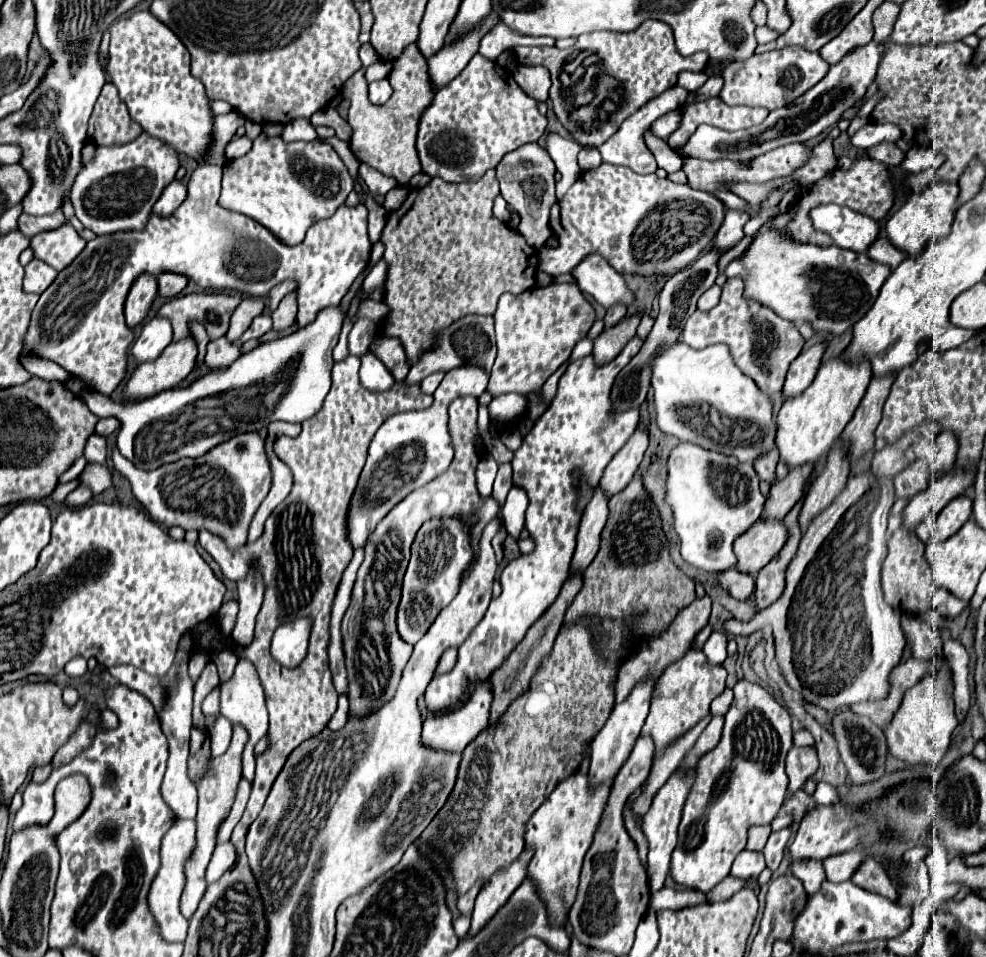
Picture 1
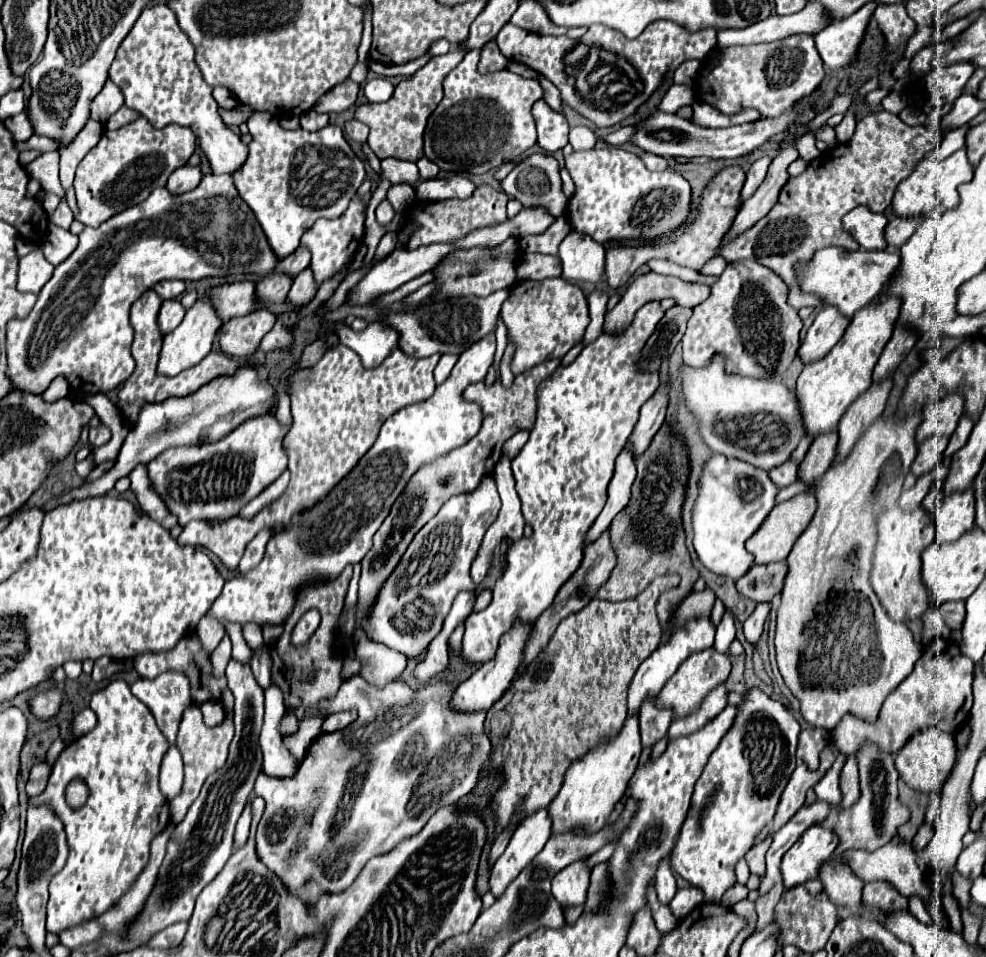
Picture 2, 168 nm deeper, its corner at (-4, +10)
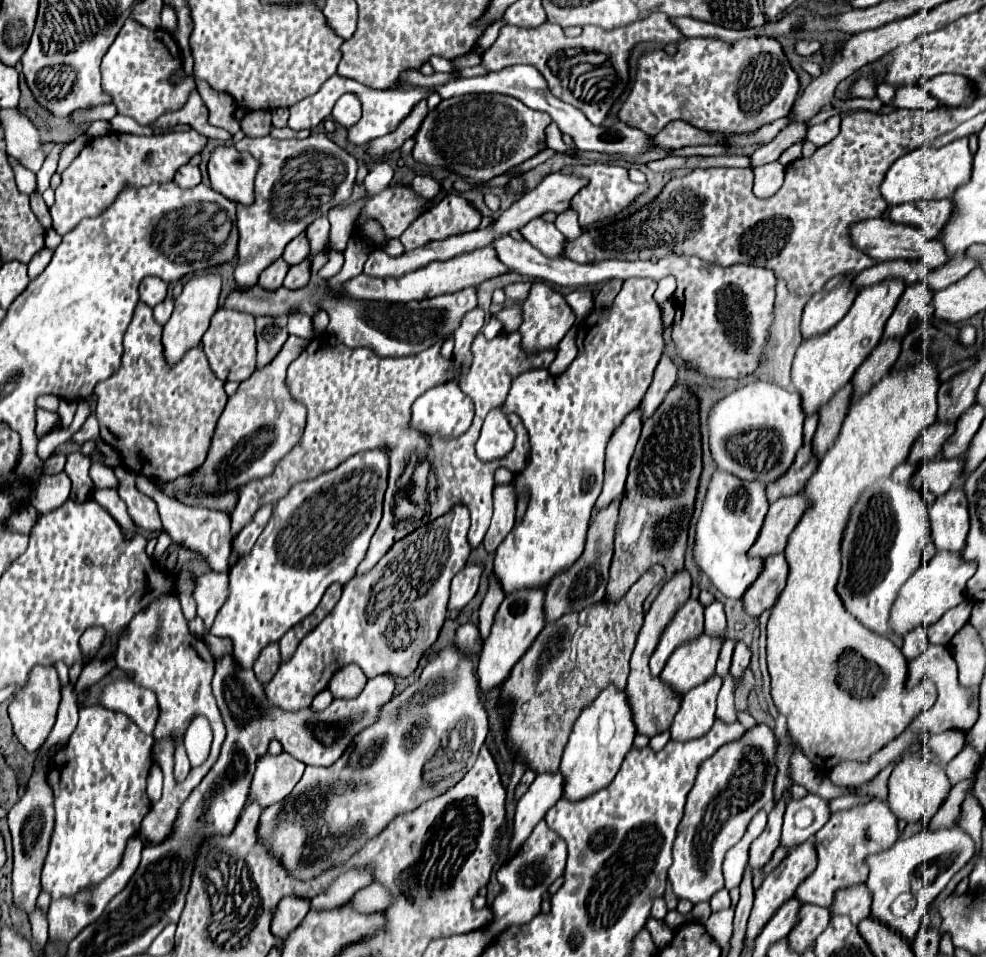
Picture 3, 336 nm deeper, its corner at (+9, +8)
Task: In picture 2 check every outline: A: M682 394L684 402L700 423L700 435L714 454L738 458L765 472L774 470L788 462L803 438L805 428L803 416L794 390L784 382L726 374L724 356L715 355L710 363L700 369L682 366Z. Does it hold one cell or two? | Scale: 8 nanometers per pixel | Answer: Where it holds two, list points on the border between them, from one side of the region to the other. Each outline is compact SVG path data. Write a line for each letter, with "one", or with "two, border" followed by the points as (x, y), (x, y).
A: one

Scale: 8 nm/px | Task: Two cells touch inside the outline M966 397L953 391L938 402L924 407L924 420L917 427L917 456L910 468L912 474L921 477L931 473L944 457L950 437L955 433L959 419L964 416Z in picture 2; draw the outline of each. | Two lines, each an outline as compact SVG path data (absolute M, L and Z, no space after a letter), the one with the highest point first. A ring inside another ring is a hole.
M953 391L938 402L924 407L924 420L916 431L917 445L934 435L951 437L955 433L959 419L964 416L964 405L966 397L961 392Z
M934 435L924 440L918 445L917 456L910 468L911 473L917 477L931 473L937 463L942 461L949 442L950 437L946 435Z

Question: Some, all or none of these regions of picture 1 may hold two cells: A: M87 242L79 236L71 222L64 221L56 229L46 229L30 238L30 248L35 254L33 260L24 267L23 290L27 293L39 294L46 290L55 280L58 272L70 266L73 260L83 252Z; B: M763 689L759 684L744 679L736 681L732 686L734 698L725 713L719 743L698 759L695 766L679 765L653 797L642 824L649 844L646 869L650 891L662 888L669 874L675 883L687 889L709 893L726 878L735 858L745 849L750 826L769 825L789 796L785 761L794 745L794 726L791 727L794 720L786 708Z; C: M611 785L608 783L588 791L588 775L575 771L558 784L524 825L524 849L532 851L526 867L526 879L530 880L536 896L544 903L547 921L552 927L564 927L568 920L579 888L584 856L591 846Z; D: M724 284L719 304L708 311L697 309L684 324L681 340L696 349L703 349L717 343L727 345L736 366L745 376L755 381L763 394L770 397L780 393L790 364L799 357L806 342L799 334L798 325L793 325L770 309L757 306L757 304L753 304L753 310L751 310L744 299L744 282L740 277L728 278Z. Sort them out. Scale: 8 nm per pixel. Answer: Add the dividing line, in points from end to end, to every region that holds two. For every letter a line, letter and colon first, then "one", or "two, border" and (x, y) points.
A: two, border (34, 258), (42, 259), (58, 271)
B: two, border (697, 764), (692, 786), (682, 805), (677, 827), (677, 840), (669, 861), (669, 873)
C: one
D: one

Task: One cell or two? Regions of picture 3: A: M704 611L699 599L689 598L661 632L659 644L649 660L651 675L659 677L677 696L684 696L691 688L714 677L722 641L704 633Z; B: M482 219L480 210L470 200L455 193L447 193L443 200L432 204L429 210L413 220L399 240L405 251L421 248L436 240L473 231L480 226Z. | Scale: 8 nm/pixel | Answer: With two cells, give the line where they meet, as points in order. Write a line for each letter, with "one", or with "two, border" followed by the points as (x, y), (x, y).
A: two, border (703, 633), (695, 639), (682, 643), (667, 658), (659, 676)
B: one

